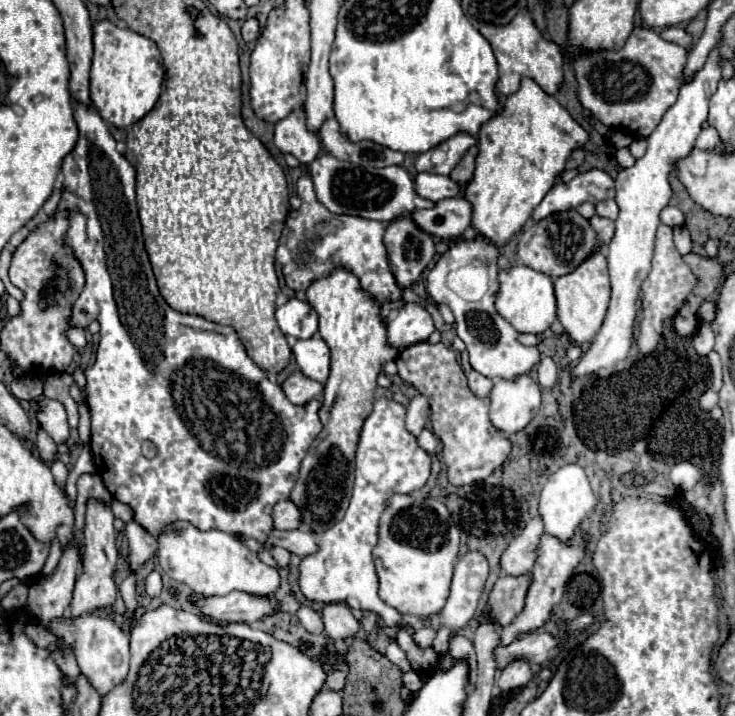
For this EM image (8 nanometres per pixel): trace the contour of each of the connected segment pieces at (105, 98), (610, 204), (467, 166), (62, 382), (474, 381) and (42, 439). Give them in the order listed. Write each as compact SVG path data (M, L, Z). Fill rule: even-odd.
M99 20L93 26L93 44L95 56L91 66L91 100L105 122L117 128L127 128L141 120L163 92L165 68L161 64L159 48L153 40L129 28L119 28L109 20Z
M603 200L603 202L597 204L597 214L603 216L603 218L611 218L611 220L615 220L617 214L619 214L619 206L617 206L615 200Z
M471 146L467 150L467 154L463 156L461 164L457 168L451 170L449 178L453 178L459 184L467 184L473 178L473 170L475 170L475 156L477 156L477 146Z
M67 372L65 374L59 374L59 376L49 376L45 380L45 390L43 390L43 396L45 398L53 398L57 402L61 402L65 406L65 412L67 412L67 422L71 428L77 428L77 404L75 400L69 396L69 384L73 382L73 376L69 376Z
M471 370L471 372L467 374L467 382L469 382L471 392L473 392L477 398L487 398L489 392L491 392L491 388L493 388L493 382L491 382L489 378L481 376L481 374L475 372L475 370Z
M41 426L37 430L37 450L39 450L41 460L45 460L45 462L51 462L57 454L57 444L53 442L53 438Z

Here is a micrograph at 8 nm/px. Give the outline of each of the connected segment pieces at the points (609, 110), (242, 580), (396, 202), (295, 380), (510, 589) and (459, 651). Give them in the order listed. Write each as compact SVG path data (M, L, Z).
M635 28L619 52L599 50L571 58L581 104L605 126L625 128L635 138L647 138L677 100L685 62L687 50L663 40L651 28Z
M171 522L157 536L157 558L161 568L177 582L187 584L193 592L203 596L225 596L231 590L243 590L257 596L273 596L279 588L279 572L273 566L263 564L255 552L251 552L233 534L221 530L201 532L189 522Z
M323 154L315 158L315 162L311 164L311 178L313 178L317 200L331 214L349 214L367 220L391 222L393 218L401 218L401 214L409 214L413 210L433 206L429 200L419 198L415 194L413 182L401 166L361 168L351 162L337 160L331 154Z
M293 372L285 382L283 382L283 392L289 398L289 402L297 406L305 406L313 398L317 398L323 392L323 384L305 378L301 372Z
M501 576L487 598L487 610L489 614L493 614L493 622L497 622L501 628L511 624L513 618L517 618L525 606L527 588L529 588L527 576L519 578Z
M454 634L449 640L448 652L454 658L468 661L470 666L469 684L474 687L475 680L477 680L477 659L472 642L463 635Z

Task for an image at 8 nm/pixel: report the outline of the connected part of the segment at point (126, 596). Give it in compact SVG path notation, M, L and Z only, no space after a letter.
M127 576L121 584L121 596L125 600L125 614L127 616L133 616L133 610L137 608L137 600L135 600L135 582L133 582L133 576Z

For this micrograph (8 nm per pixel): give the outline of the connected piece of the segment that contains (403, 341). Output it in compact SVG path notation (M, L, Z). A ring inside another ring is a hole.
M403 304L397 318L387 324L387 342L401 352L417 342L425 342L433 330L433 320L425 308L419 304Z

